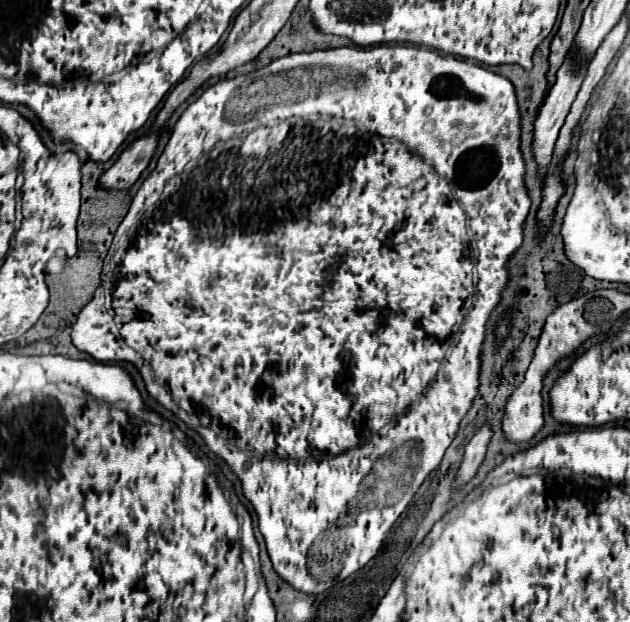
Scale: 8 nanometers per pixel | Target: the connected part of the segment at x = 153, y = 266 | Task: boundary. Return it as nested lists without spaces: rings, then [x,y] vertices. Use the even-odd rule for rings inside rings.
[[[380,44],[365,46],[364,48],[360,46],[341,46],[341,48],[331,48],[331,50],[298,52],[275,60],[273,66],[275,66],[275,70],[271,72],[271,76],[269,76],[269,70],[267,70],[267,66],[265,66],[265,68],[263,68],[265,74],[259,74],[259,78],[255,78],[255,74],[253,74],[253,78],[251,78],[251,74],[245,74],[245,76],[235,76],[235,78],[231,78],[231,80],[221,80],[221,82],[217,82],[215,86],[207,88],[207,90],[201,94],[201,98],[199,98],[197,102],[193,102],[193,104],[183,112],[183,116],[179,118],[179,122],[177,122],[175,128],[173,128],[173,134],[171,134],[171,138],[169,138],[169,142],[167,142],[163,154],[161,154],[159,160],[157,160],[155,170],[143,180],[143,184],[141,184],[139,191],[132,200],[128,213],[115,233],[117,235],[114,236],[110,252],[117,251],[117,254],[111,258],[111,264],[109,264],[109,266],[103,270],[103,274],[101,274],[101,288],[103,288],[103,292],[105,292],[105,308],[107,308],[107,310],[103,310],[103,292],[99,290],[99,292],[95,294],[95,298],[79,312],[77,322],[75,322],[75,326],[73,326],[71,338],[73,338],[73,344],[75,344],[81,352],[91,354],[95,360],[101,360],[101,362],[117,362],[117,360],[119,360],[119,362],[131,362],[131,364],[135,364],[135,360],[141,362],[141,364],[135,364],[135,366],[137,366],[139,370],[141,370],[141,366],[143,366],[145,372],[141,372],[141,374],[143,374],[143,378],[145,378],[145,384],[147,384],[149,394],[151,394],[153,398],[157,398],[157,402],[161,402],[161,404],[163,404],[165,408],[169,408],[169,410],[175,410],[175,406],[177,406],[177,408],[181,408],[183,412],[187,412],[187,414],[189,414],[189,420],[191,420],[189,426],[191,426],[193,430],[197,430],[197,432],[203,436],[203,440],[205,440],[205,444],[209,446],[209,450],[211,450],[213,454],[221,456],[221,458],[231,466],[231,470],[235,472],[235,476],[243,482],[243,494],[245,494],[245,498],[253,504],[253,508],[255,508],[255,512],[257,512],[259,530],[261,530],[261,534],[263,534],[263,538],[265,538],[267,552],[269,552],[269,558],[271,558],[271,562],[273,562],[275,572],[277,572],[285,582],[289,582],[295,590],[299,590],[299,592],[305,592],[305,594],[321,594],[321,592],[325,590],[325,587],[331,586],[331,584],[335,582],[345,580],[347,576],[351,576],[353,572],[357,572],[359,568],[363,568],[363,566],[377,554],[377,550],[381,548],[383,538],[385,538],[385,534],[389,532],[389,528],[395,524],[395,520],[397,520],[397,518],[401,516],[401,512],[407,508],[407,504],[411,502],[411,498],[415,496],[415,492],[419,490],[419,486],[423,484],[423,480],[429,476],[429,472],[435,470],[435,468],[439,466],[439,462],[441,462],[445,450],[449,448],[451,440],[455,438],[455,432],[457,432],[457,428],[459,428],[461,418],[463,418],[463,416],[467,414],[467,410],[471,408],[471,402],[473,402],[473,398],[477,396],[477,386],[479,386],[479,352],[481,352],[481,344],[483,344],[483,338],[485,338],[485,322],[487,322],[491,310],[499,304],[499,298],[501,298],[499,294],[501,294],[501,290],[507,286],[509,274],[507,274],[507,270],[505,270],[505,262],[507,262],[507,258],[509,258],[509,256],[521,246],[521,242],[523,242],[523,222],[525,222],[527,212],[529,212],[529,196],[527,196],[527,190],[525,190],[525,186],[523,186],[525,164],[523,164],[523,158],[521,158],[521,152],[519,152],[519,134],[521,134],[521,128],[519,128],[519,108],[517,108],[513,84],[511,84],[507,78],[503,78],[503,76],[499,76],[499,74],[493,74],[493,72],[489,72],[489,70],[477,66],[477,64],[471,62],[471,60],[461,60],[461,58],[456,58],[452,55],[443,56],[443,54],[431,48],[421,46],[417,48],[416,46],[409,46],[407,44],[396,44],[394,46]],[[339,72],[341,72],[341,76],[331,84],[331,90],[329,90],[329,84],[323,82],[321,78],[331,78],[331,74],[339,74]],[[353,74],[359,74],[361,78],[355,80]],[[361,126],[367,128],[369,132],[379,134],[379,136],[397,138],[399,142],[379,142],[379,138],[375,138],[375,134],[371,134],[371,142],[369,142],[369,134],[367,134]],[[409,442],[413,442],[413,444],[417,446],[417,452],[421,454],[421,456],[417,456],[417,458],[421,458],[421,460],[417,460],[417,470],[411,466],[411,460],[413,460],[411,456],[387,454],[387,452],[395,452],[397,448],[401,448],[401,446],[405,446],[405,444],[409,444]],[[357,494],[359,494],[359,510],[361,510],[363,506],[367,506],[367,508],[361,510],[361,514],[357,514],[357,518],[351,518],[349,502],[351,502]],[[343,544],[345,544],[345,550],[347,550],[347,558],[345,558]]]

